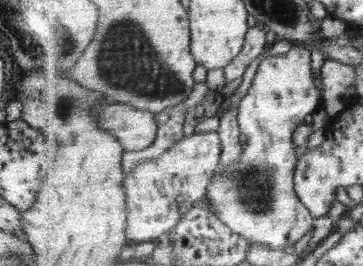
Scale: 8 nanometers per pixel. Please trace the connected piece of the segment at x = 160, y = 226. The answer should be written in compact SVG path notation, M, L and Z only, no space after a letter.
M203 132L183 137L172 149L155 160L138 165L126 176L128 193L128 225L130 242L157 241L171 232L181 219L205 198L213 176L221 167L222 140L216 132Z

